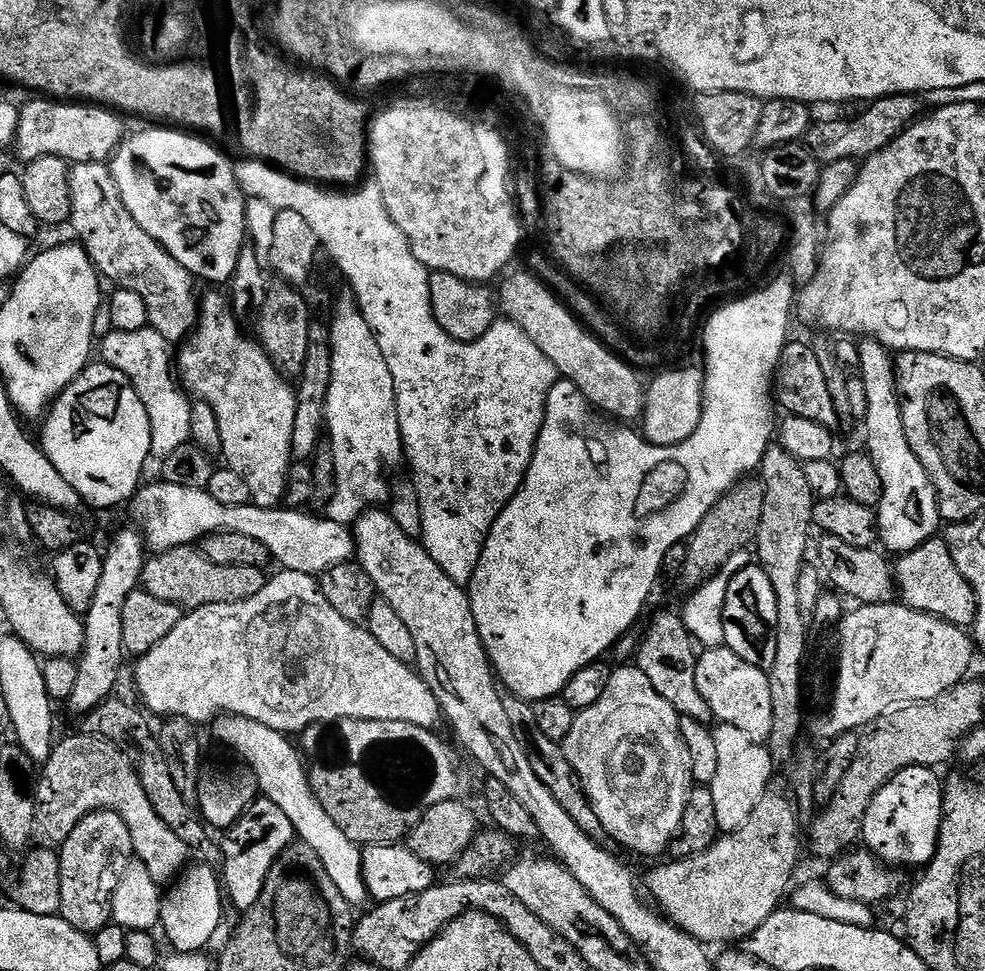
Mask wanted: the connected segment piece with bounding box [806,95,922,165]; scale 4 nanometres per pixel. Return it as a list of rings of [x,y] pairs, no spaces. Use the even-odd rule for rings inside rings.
[[[915,95],[883,96],[867,105],[864,116],[853,120],[824,120],[813,123],[806,137],[806,147],[815,154],[821,165],[843,160],[863,162],[869,156],[878,154],[904,133],[905,128],[915,124],[922,115],[922,104]],[[917,100],[917,101],[916,101]],[[921,108],[921,109],[920,109]]]

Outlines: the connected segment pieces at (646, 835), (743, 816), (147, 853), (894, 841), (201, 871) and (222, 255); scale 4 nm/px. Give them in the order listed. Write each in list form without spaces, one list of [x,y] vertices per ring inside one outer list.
[[[620,666],[613,671],[610,686],[594,706],[577,711],[574,726],[562,745],[566,758],[582,782],[588,801],[592,803],[598,822],[606,830],[608,840],[617,840],[640,856],[660,856],[667,853],[680,831],[682,810],[686,798],[694,787],[690,771],[690,750],[682,738],[679,712],[654,690],[650,678],[638,666]]]
[[[717,723],[712,728],[712,733],[718,749],[718,774],[714,774],[714,782],[710,786],[714,794],[714,811],[718,814],[718,826],[721,833],[731,834],[737,832],[742,826],[746,826],[750,814],[754,814],[754,806],[758,806],[764,793],[769,791],[771,784],[768,783],[772,780],[774,761],[772,753],[768,751],[765,745],[754,742],[754,738],[750,738],[744,731],[738,730],[738,726]]]
[[[91,734],[83,735],[68,736],[61,744],[59,741],[47,763],[39,769],[36,786],[39,823],[43,827],[45,824],[57,836],[57,841],[63,842],[74,826],[78,826],[78,822],[90,813],[116,812],[122,822],[130,826],[132,851],[139,863],[150,870],[150,878],[161,886],[171,885],[189,863],[190,849],[186,842],[182,842],[182,838],[178,838],[178,834],[174,834],[174,830],[158,818],[128,755],[110,740]]]
[[[907,768],[902,770],[885,788],[870,802],[870,810],[866,810],[862,844],[877,860],[893,869],[917,868],[923,869],[932,860],[936,852],[936,843],[940,837],[940,823],[944,821],[944,790],[942,780],[931,768]]]
[[[207,862],[199,863],[196,865],[193,863],[165,891],[160,902],[159,927],[164,928],[164,936],[172,943],[171,951],[173,953],[203,953],[205,951],[204,947],[215,938],[216,931],[220,928],[220,919],[224,916],[226,900],[222,895],[221,877],[213,865]]]
[[[168,126],[148,127],[152,128],[138,133],[137,136],[129,135],[124,143],[116,149],[110,161],[112,177],[118,186],[118,194],[122,194],[122,202],[126,202],[126,210],[130,210],[130,214],[134,214],[134,222],[138,222],[138,226],[142,226],[142,230],[146,230],[146,234],[150,234],[150,238],[157,240],[175,260],[182,262],[182,266],[186,266],[186,270],[190,270],[193,276],[201,281],[209,280],[212,286],[220,286],[223,280],[224,283],[231,281],[235,274],[235,267],[238,266],[239,252],[246,243],[246,197],[240,190],[240,183],[236,180],[233,161],[228,161],[218,149],[211,148],[206,141],[200,140],[204,138],[199,135],[189,134],[184,130],[173,130]]]

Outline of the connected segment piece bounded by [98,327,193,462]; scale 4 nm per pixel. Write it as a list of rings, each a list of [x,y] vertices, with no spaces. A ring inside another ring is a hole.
[[[145,327],[129,333],[113,331],[99,345],[98,352],[103,363],[114,370],[122,370],[126,378],[134,386],[138,398],[142,398],[142,406],[146,406],[146,414],[150,414],[150,430],[152,431],[152,456],[162,462],[178,450],[178,446],[189,443],[192,439],[190,430],[190,410],[193,401],[184,391],[177,373],[174,371],[174,348],[158,330]]]

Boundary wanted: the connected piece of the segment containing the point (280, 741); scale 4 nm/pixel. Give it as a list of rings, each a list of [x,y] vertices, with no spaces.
[[[217,715],[211,721],[210,729],[228,748],[233,748],[241,756],[243,763],[249,772],[256,776],[256,783],[263,799],[274,802],[290,818],[294,826],[299,843],[310,846],[318,858],[326,866],[326,874],[338,890],[342,890],[342,898],[353,906],[367,905],[370,897],[368,887],[364,881],[364,858],[361,845],[350,842],[338,826],[334,826],[334,818],[326,814],[326,810],[316,795],[312,793],[312,787],[308,781],[309,769],[304,768],[304,760],[300,757],[301,749],[291,744],[289,737],[278,730],[270,730],[270,726],[262,726],[262,722],[254,722],[250,718]]]

